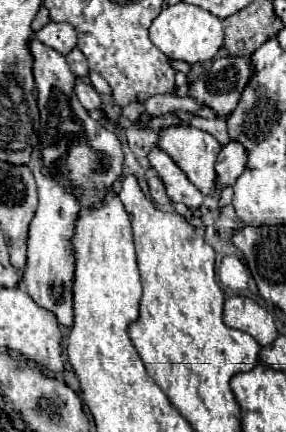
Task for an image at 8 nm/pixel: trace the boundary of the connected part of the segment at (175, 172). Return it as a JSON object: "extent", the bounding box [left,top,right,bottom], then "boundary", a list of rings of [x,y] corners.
{"extent":[148,147,204,209],"boundary":[[[154,147],[152,153],[148,155],[148,159],[150,159],[150,165],[162,177],[170,201],[184,203],[190,209],[198,209],[202,205],[204,195],[190,183],[190,179],[184,175],[184,171],[176,165],[176,161],[168,153]]]}

